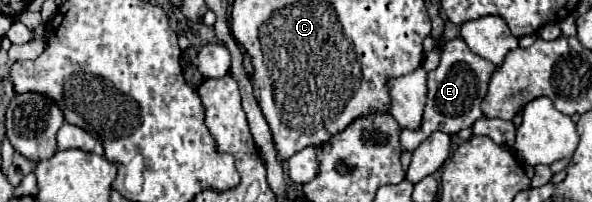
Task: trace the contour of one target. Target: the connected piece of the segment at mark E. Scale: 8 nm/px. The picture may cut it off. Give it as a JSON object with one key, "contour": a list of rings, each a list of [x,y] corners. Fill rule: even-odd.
{"contour":[[[460,37],[446,41],[440,65],[428,73],[428,95],[426,95],[428,101],[424,107],[422,123],[418,129],[404,129],[402,131],[402,137],[400,137],[402,149],[414,151],[434,131],[442,131],[442,133],[452,135],[452,133],[458,133],[460,129],[472,127],[472,123],[482,117],[480,103],[486,95],[488,77],[494,69],[496,67],[490,61],[472,53]]]}

